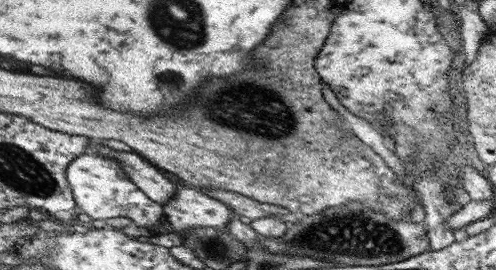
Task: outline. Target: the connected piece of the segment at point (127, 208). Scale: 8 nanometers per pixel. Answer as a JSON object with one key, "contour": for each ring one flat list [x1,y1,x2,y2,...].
{"contour":[[95,151,84,153,73,159,65,172,76,205,81,207,83,213,87,213,95,224,99,221,99,225,102,225,101,221,113,217,127,217,137,227,150,230,165,216,163,206,149,199,139,186,131,181,123,166,109,156,103,156]]}

